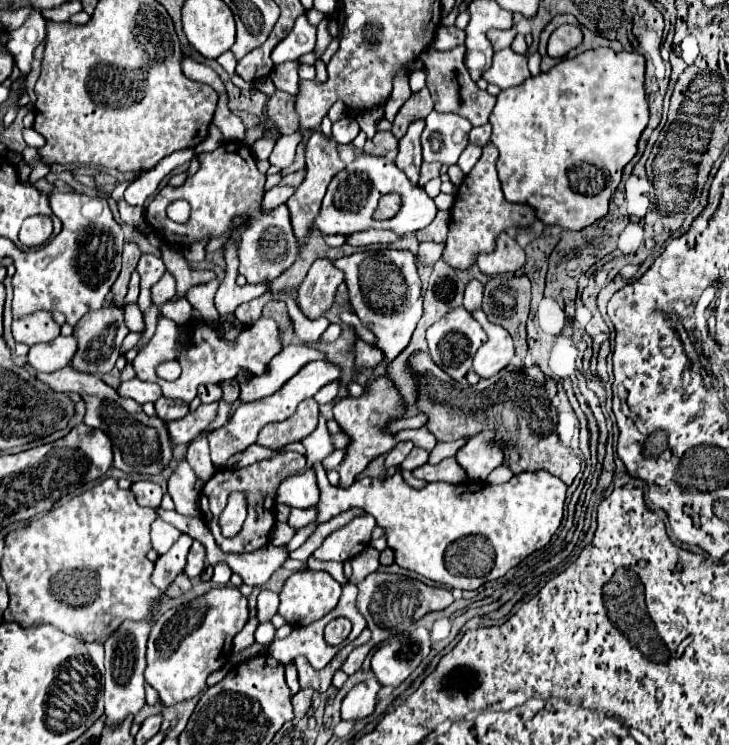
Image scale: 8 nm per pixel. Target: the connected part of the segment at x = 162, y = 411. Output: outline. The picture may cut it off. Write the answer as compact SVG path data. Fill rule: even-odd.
M161 397L155 403L155 409L157 409L157 417L161 417L163 421L177 421L189 413L187 403L177 399L167 399L167 397Z

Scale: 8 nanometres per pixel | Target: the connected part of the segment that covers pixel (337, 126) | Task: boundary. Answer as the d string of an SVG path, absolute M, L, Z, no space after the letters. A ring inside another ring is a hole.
M343 117L339 123L333 123L333 137L337 143L349 143L357 137L357 121L351 117Z

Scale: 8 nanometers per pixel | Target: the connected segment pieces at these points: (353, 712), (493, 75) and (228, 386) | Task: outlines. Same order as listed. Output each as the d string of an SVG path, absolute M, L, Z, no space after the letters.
M375 677L355 685L347 693L347 697L343 699L341 719L343 721L357 721L357 719L365 719L367 715L371 715L375 709L375 697L377 697L379 689L381 689L381 685L377 683Z
M501 49L493 55L493 65L483 73L483 79L499 89L509 89L521 85L529 75L525 55L519 55L513 49Z
M235 379L223 382L220 387L222 389L222 400L232 403L238 399L240 387Z

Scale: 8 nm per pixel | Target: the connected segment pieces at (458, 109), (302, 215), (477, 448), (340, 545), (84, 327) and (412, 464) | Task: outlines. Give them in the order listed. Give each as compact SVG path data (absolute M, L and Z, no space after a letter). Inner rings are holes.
M459 45L451 51L437 51L429 49L425 57L421 57L423 65L427 67L427 87L431 91L431 97L435 101L435 111L439 113L457 113L471 121L471 125L485 125L493 107L495 97L487 91L481 91L475 81L469 77L469 71L465 67L465 45Z
M315 131L311 135L311 139L307 141L307 149L305 149L305 161L307 161L307 175L305 175L305 181L297 187L295 195L289 197L287 201L287 207L289 207L289 213L291 213L291 225L293 225L293 233L299 241L299 247L305 247L307 243L307 235L311 231L311 225L317 217L317 213L321 211L321 201L325 197L325 189L329 185L329 181L339 173L343 171L345 163L339 159L339 153L337 153L337 143L333 139L327 139L321 131Z
M479 433L479 437L471 437L455 455L459 465L467 471L469 481L485 481L487 475L503 463L501 449L491 445L487 439L493 439L493 433Z
M363 515L355 517L345 527L331 533L319 549L315 549L315 557L323 561L345 561L359 555L371 539L371 531L375 529L375 517Z
M107 305L101 309L101 313L87 313L85 317L79 319L75 325L73 337L77 339L77 353L71 359L71 367L81 373L91 373L91 375L105 375L115 367L121 343L129 329L123 323L123 309L113 309L113 305Z
M415 447L415 449L407 455L407 459L401 463L401 467L403 467L405 471L413 471L413 469L425 465L427 459L429 459L429 453L423 451L423 449L419 449L419 447Z

